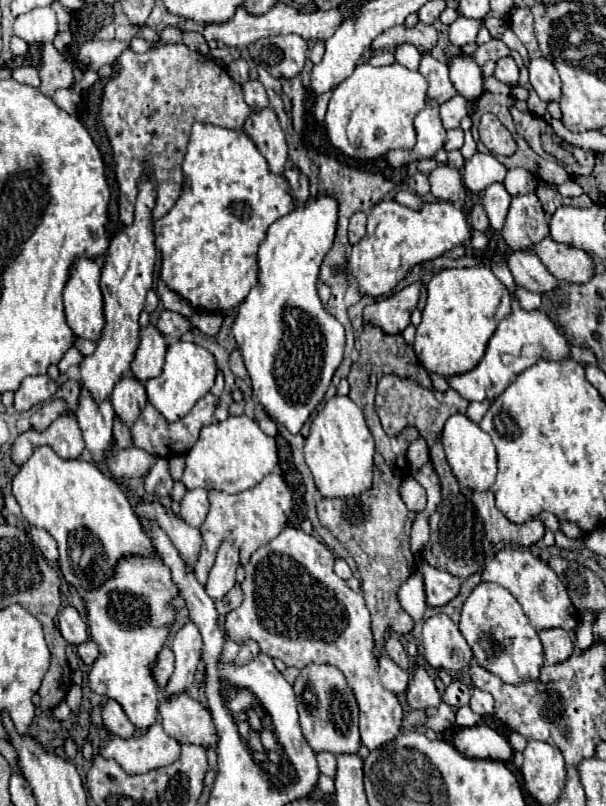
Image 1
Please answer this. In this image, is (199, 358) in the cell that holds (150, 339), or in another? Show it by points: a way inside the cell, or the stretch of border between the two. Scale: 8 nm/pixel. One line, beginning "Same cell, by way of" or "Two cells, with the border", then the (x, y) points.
Two cells, with the border (144, 384), (147, 381), (150, 381), (151, 379), (159, 377), (165, 364), (165, 357), (168, 348)

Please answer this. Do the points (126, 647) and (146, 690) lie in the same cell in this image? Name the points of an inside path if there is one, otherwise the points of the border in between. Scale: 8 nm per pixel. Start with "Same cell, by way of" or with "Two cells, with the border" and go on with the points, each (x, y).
Same cell, by way of (130, 673)

